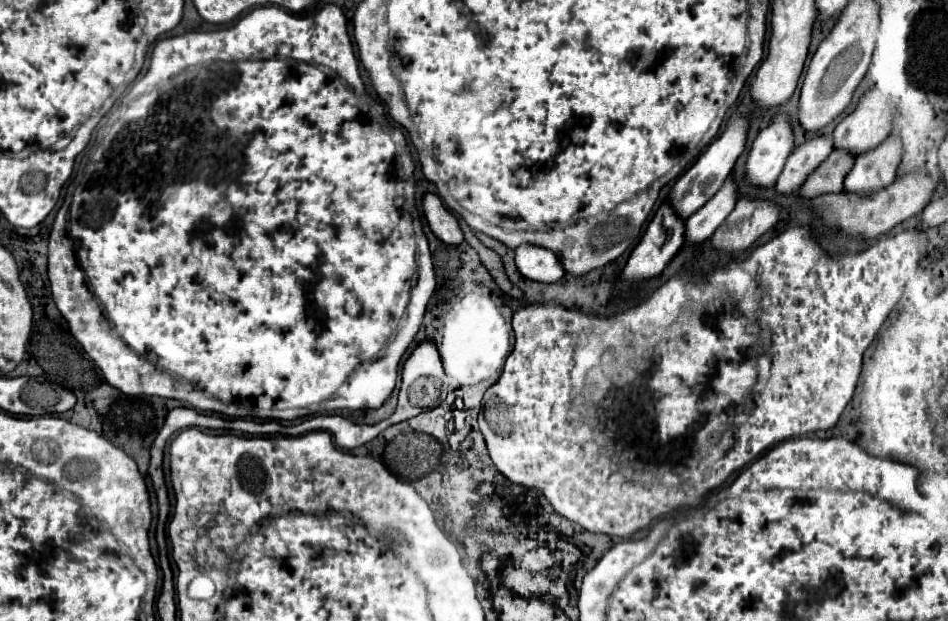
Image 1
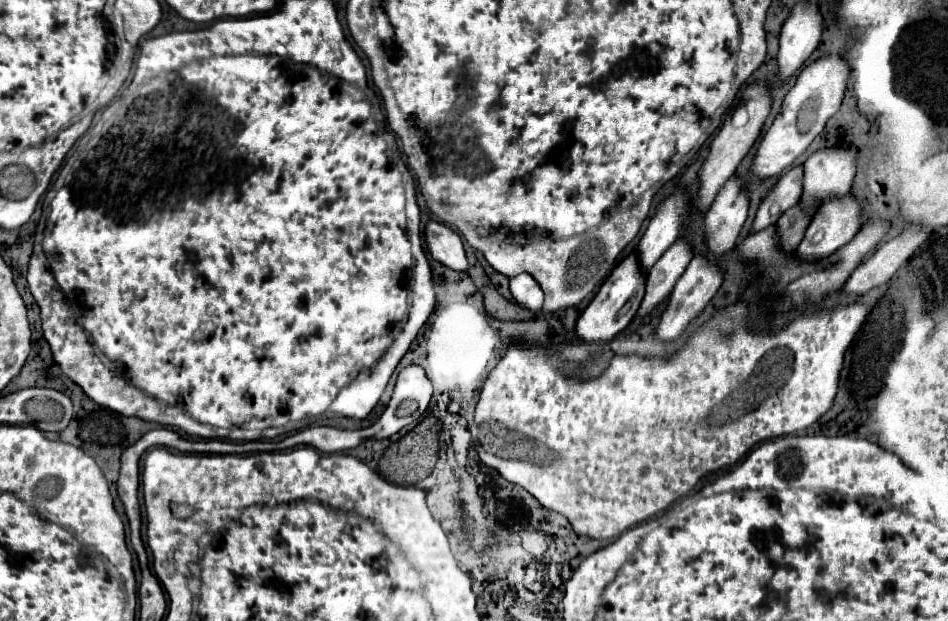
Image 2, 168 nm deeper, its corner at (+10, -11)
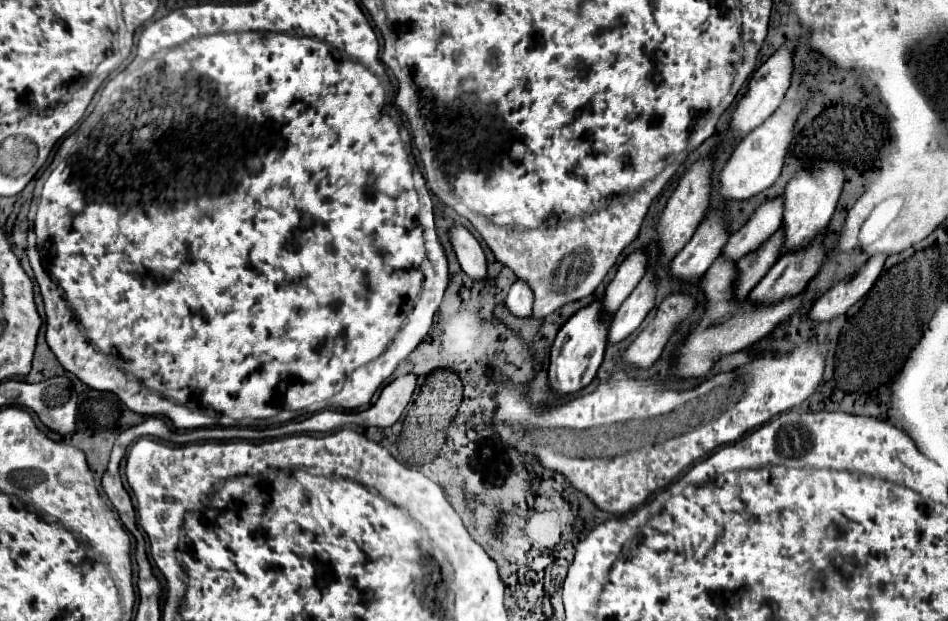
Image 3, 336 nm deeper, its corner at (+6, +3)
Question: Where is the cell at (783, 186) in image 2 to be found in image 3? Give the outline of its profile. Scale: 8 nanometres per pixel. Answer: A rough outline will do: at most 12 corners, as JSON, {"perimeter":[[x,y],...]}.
{"perimeter":[[783,196],[761,204],[723,254],[737,262],[783,220]]}

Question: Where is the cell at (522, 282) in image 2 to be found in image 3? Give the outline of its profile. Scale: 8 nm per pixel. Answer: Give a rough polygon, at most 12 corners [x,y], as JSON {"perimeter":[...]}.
{"perimeter":[[525,280],[511,286],[505,304],[515,316],[531,316],[533,292]]}

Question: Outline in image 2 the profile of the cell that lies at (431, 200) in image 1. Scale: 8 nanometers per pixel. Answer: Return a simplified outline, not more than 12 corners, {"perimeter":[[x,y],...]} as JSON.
{"perimeter":[[439,222],[425,226],[431,256],[467,272],[463,240]]}

